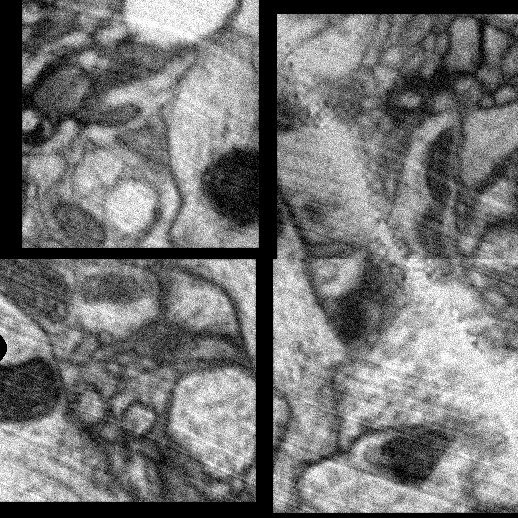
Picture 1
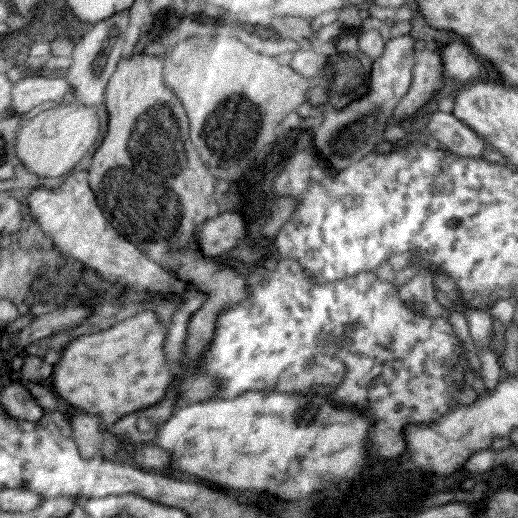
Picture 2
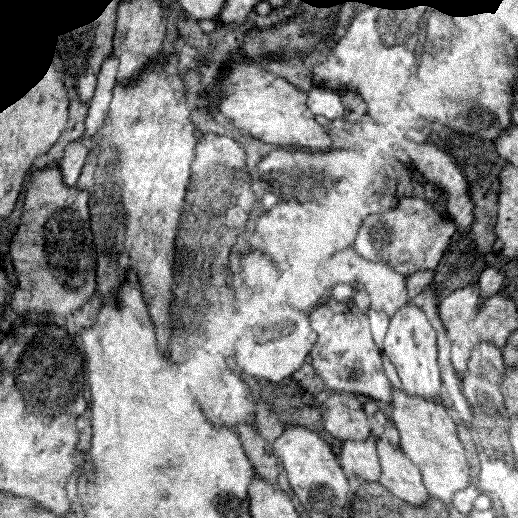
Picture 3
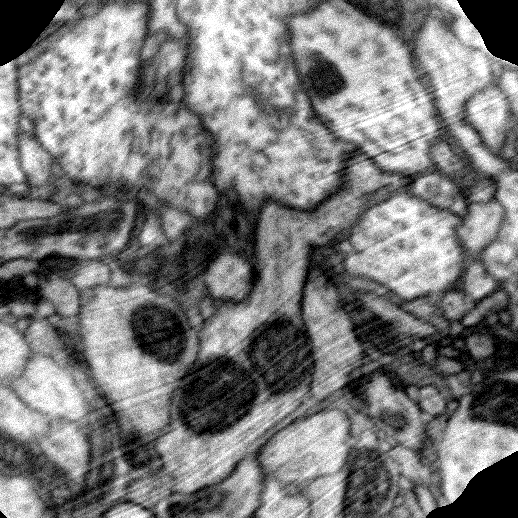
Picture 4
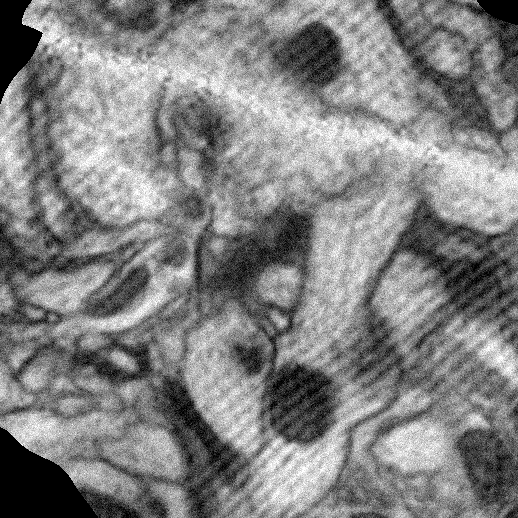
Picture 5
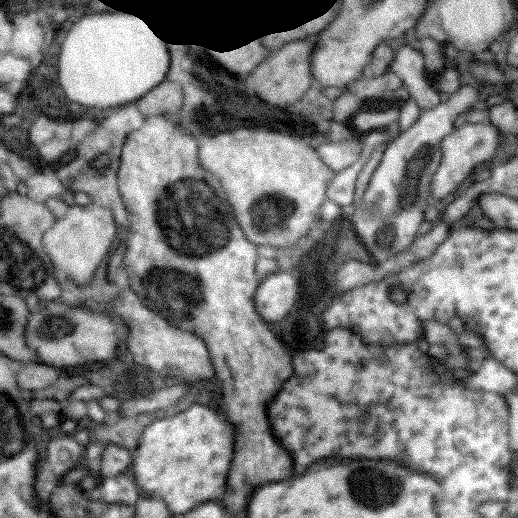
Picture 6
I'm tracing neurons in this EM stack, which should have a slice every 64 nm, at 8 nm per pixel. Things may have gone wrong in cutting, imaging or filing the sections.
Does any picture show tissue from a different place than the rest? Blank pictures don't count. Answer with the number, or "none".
3

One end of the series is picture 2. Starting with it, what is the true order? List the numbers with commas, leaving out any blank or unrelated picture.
2, 4, 6, 5, 1

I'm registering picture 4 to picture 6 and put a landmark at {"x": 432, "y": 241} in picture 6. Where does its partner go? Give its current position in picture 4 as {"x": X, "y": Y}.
{"x": 95, "y": 181}

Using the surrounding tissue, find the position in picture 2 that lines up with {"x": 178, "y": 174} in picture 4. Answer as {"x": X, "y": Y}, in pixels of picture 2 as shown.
{"x": 323, "y": 225}

